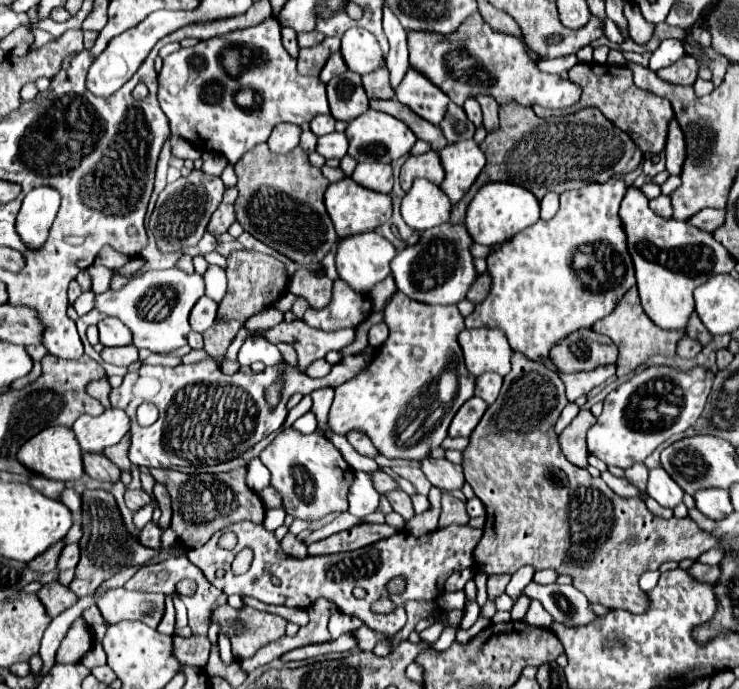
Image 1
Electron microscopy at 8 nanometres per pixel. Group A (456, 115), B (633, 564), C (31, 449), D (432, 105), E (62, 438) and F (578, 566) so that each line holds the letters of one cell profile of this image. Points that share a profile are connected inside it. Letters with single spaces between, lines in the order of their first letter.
A
B F
C E
D

